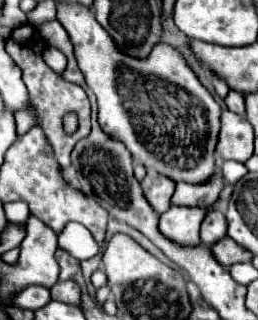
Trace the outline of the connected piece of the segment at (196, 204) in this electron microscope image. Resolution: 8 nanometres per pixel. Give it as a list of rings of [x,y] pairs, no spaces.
[[[213,176],[211,182],[205,182],[201,186],[179,182],[175,186],[175,194],[173,194],[171,202],[175,206],[187,206],[187,208],[211,208],[219,198],[221,188],[223,188],[223,184],[221,184],[219,176]]]

